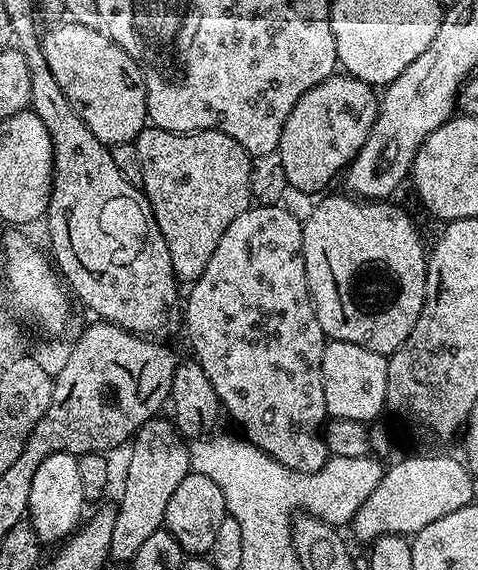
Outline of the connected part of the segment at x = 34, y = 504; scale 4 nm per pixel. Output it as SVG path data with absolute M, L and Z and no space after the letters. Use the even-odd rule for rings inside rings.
M51 454L41 460L37 472L33 472L33 489L29 492L27 505L30 524L34 527L40 543L58 543L66 539L80 525L84 517L83 505L85 499L81 488L78 457L74 454Z

